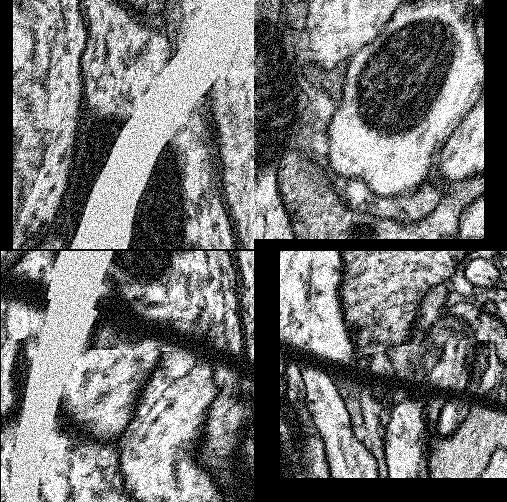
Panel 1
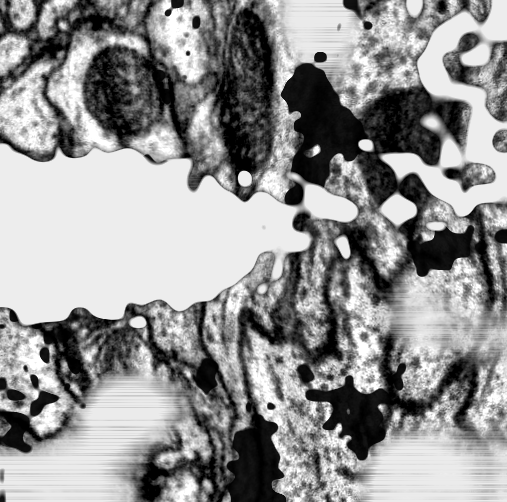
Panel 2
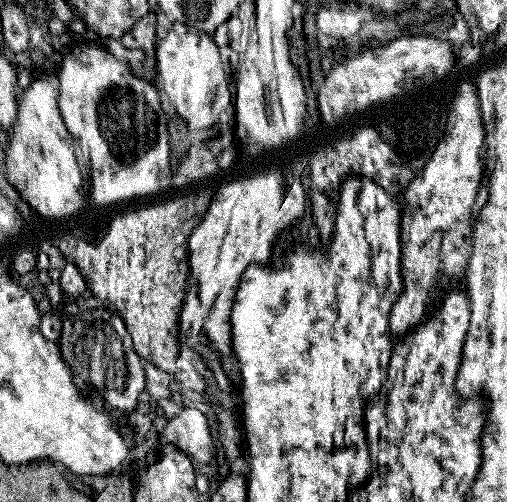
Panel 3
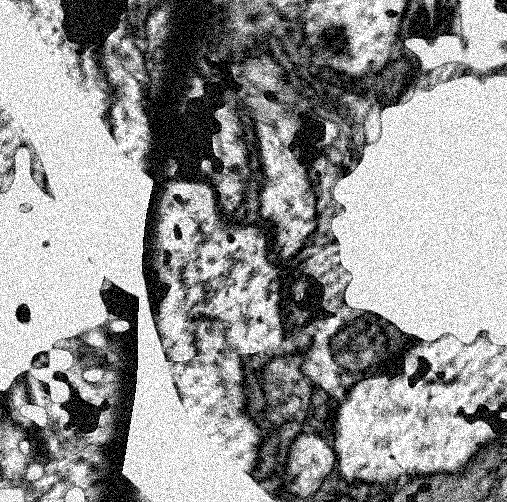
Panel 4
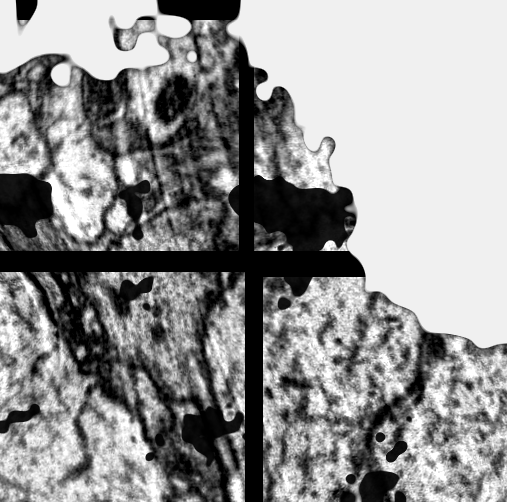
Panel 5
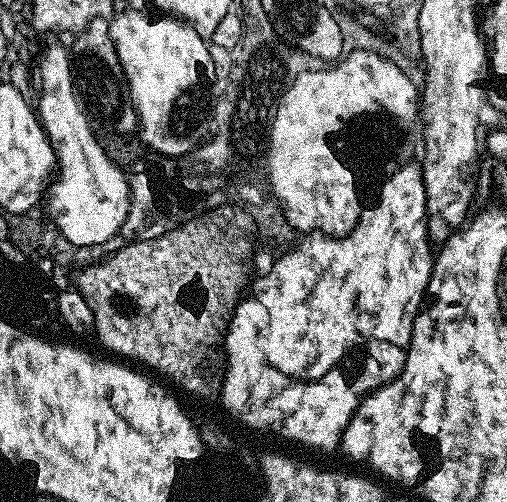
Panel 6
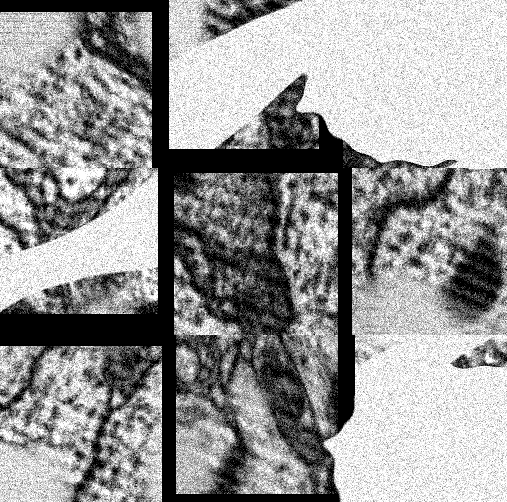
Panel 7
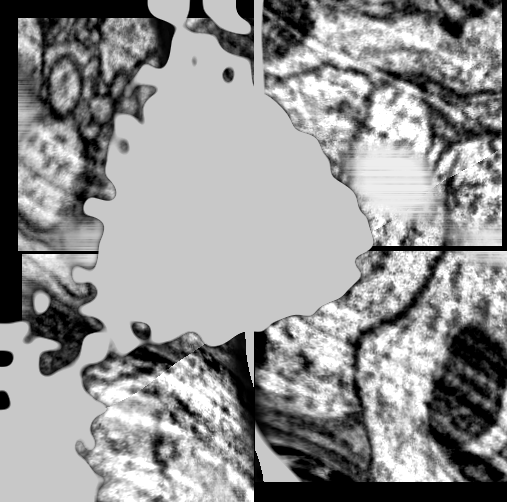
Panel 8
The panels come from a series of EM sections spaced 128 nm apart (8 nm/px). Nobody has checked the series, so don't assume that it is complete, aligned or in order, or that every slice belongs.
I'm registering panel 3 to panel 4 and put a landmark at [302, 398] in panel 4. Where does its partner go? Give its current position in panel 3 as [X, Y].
[186, 383]

